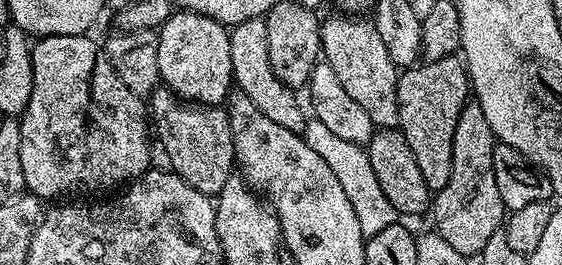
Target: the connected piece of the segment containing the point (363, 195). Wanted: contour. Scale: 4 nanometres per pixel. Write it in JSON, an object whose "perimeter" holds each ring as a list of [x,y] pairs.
{"perimeter":[[[310,118],[307,119],[306,132],[304,138],[324,162],[328,162],[332,174],[336,174],[340,187],[344,194],[348,194],[348,202],[352,202],[352,210],[356,210],[356,219],[360,222],[360,230],[363,237],[369,238],[380,234],[389,224],[395,223],[399,219],[400,213],[384,198],[384,190],[380,190],[380,182],[376,182],[376,174],[372,170],[372,162],[368,162],[368,154],[365,147],[354,142],[347,142],[344,138],[339,138],[337,134],[332,134],[324,122]]]}

